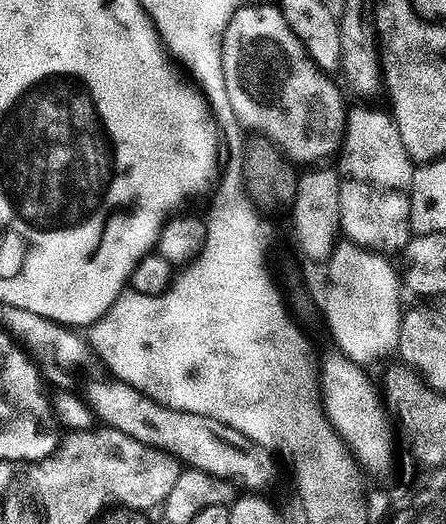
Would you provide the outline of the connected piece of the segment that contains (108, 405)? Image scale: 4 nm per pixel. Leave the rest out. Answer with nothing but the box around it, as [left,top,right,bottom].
[90,383,278,491]

